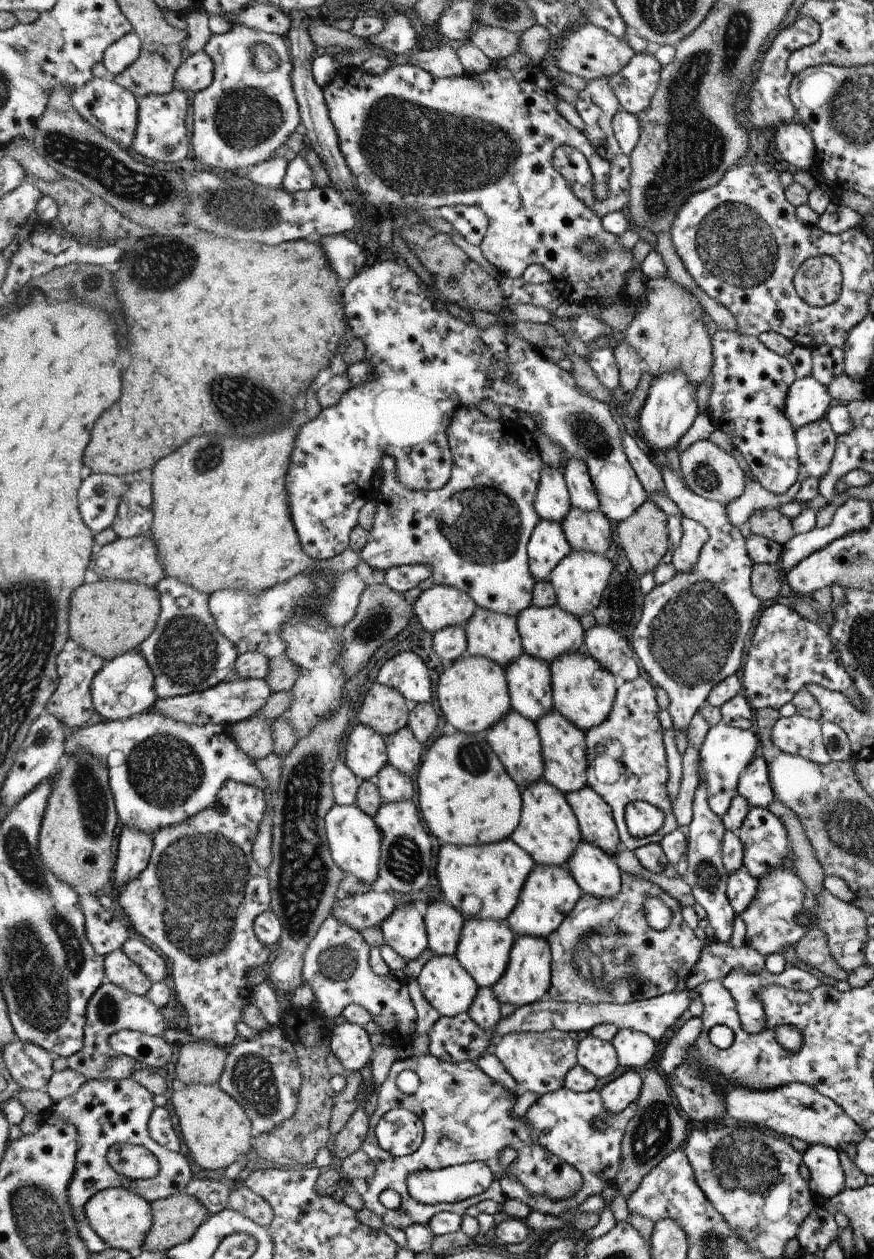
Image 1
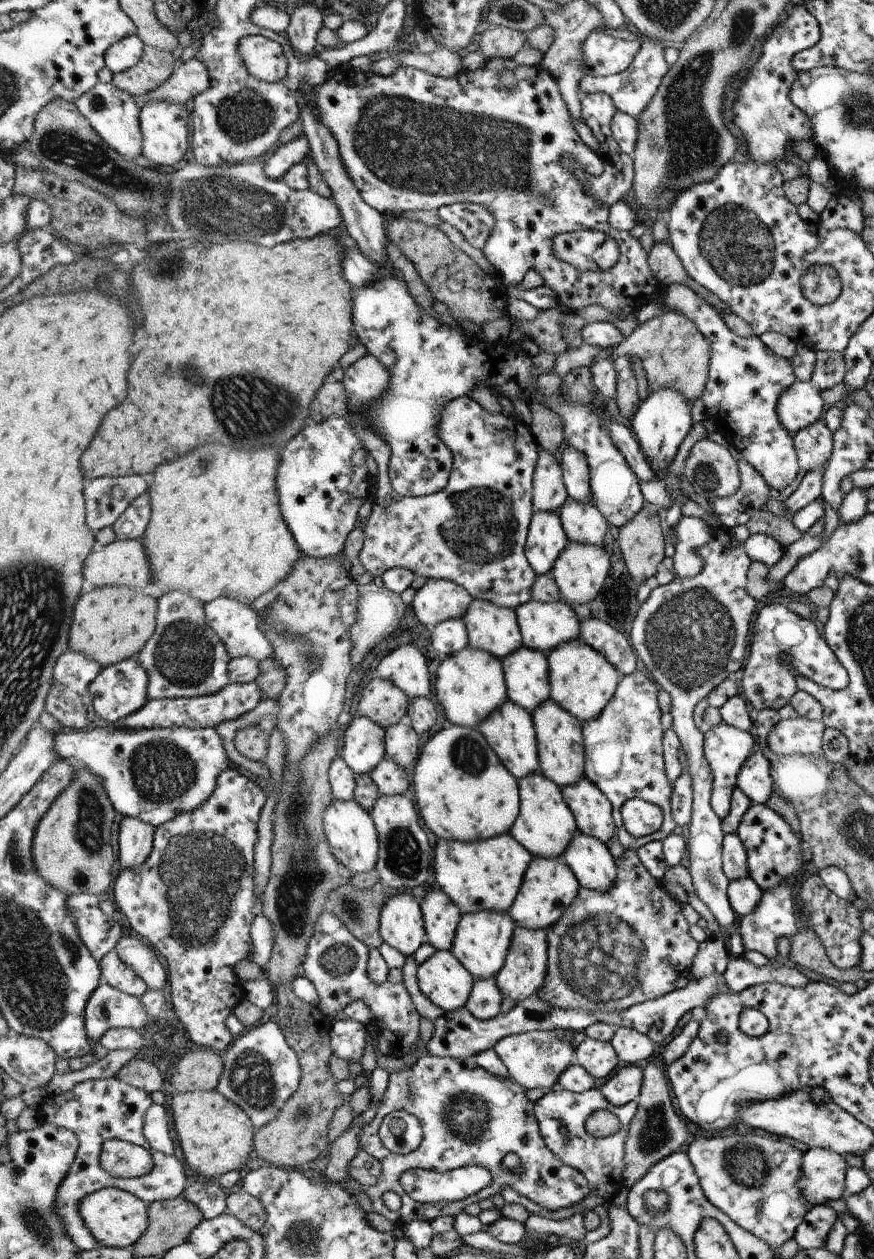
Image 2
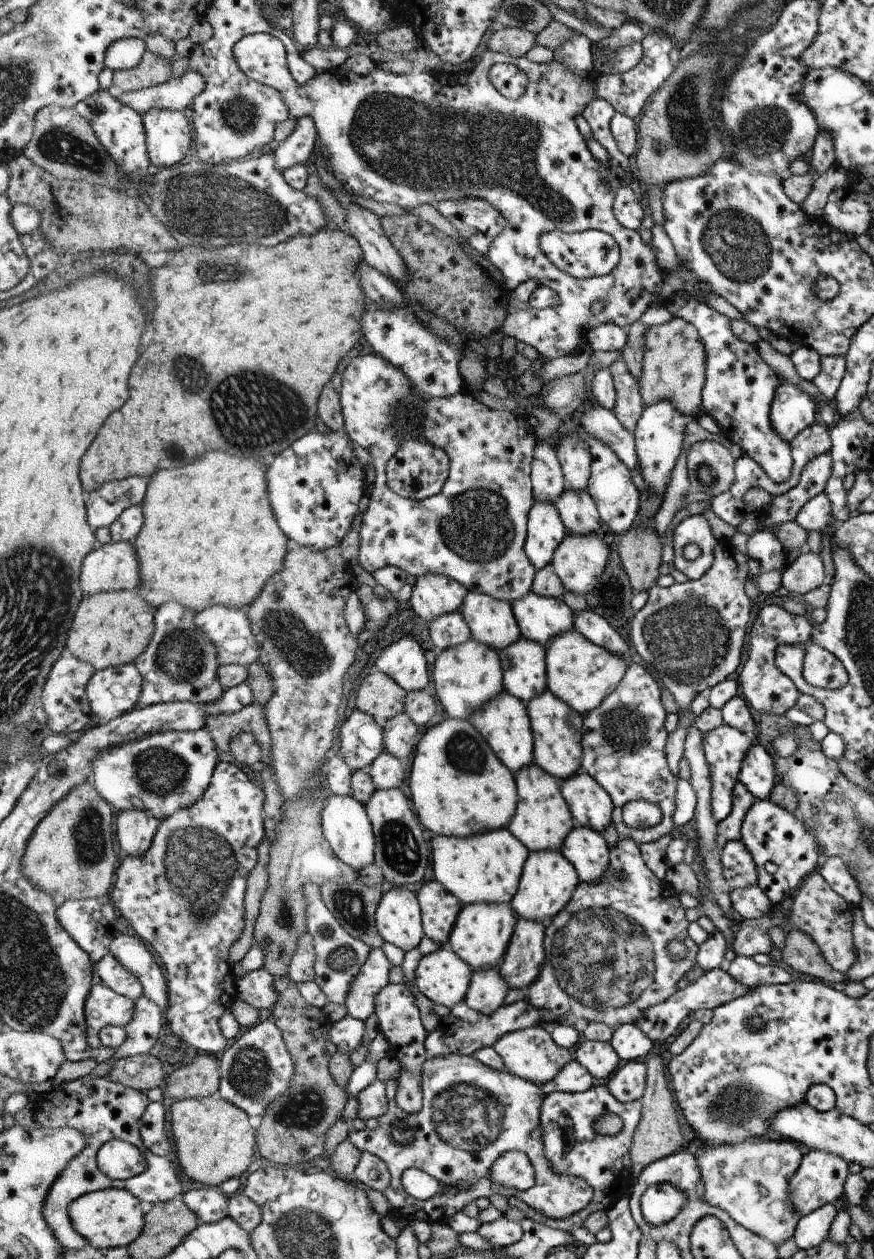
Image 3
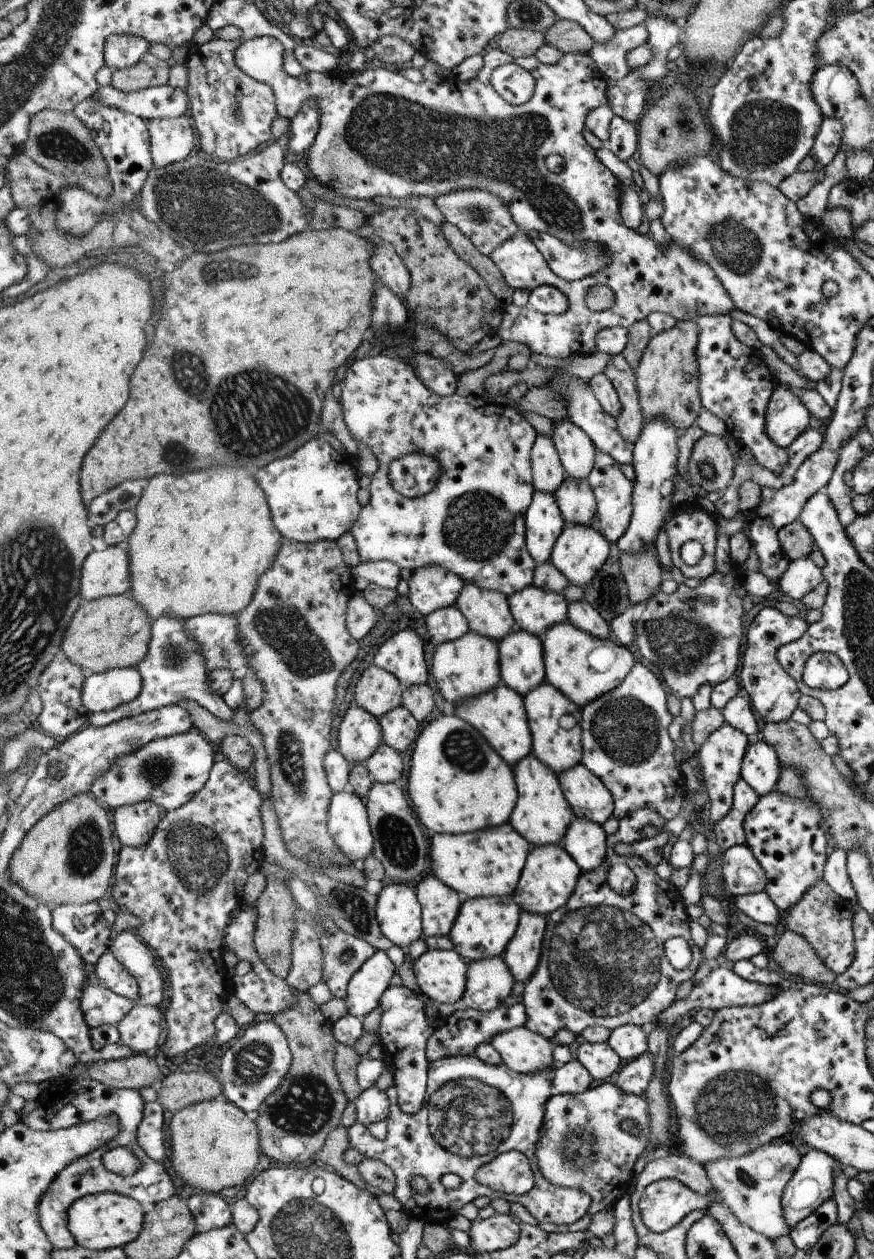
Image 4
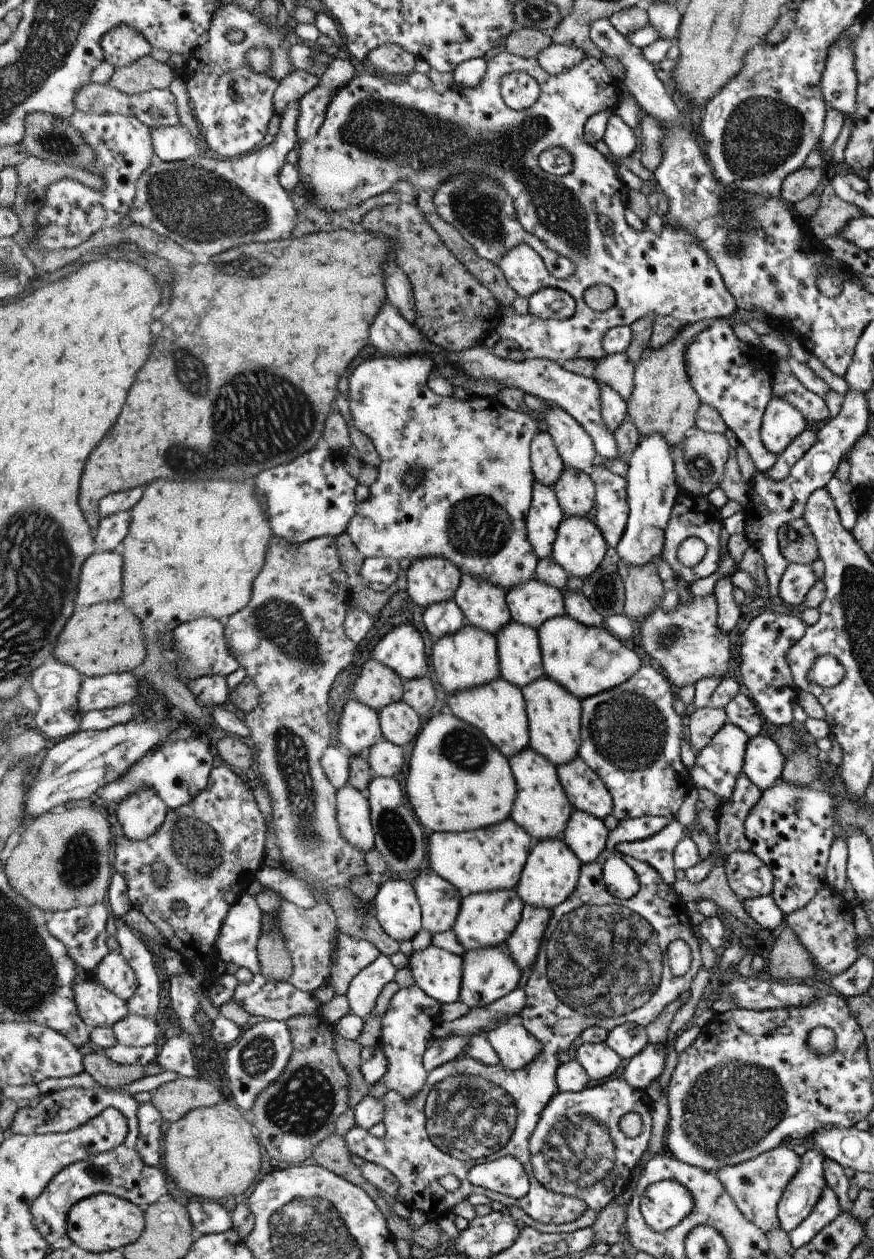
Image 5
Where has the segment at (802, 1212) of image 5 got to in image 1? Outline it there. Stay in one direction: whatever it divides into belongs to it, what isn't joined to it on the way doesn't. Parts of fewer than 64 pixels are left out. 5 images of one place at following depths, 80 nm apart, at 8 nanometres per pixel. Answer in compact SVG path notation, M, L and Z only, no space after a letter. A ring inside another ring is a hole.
M810 1145L805 1150L805 1161L811 1177L810 1190L821 1200L832 1199L845 1188L845 1174L840 1166L837 1149L826 1145Z

